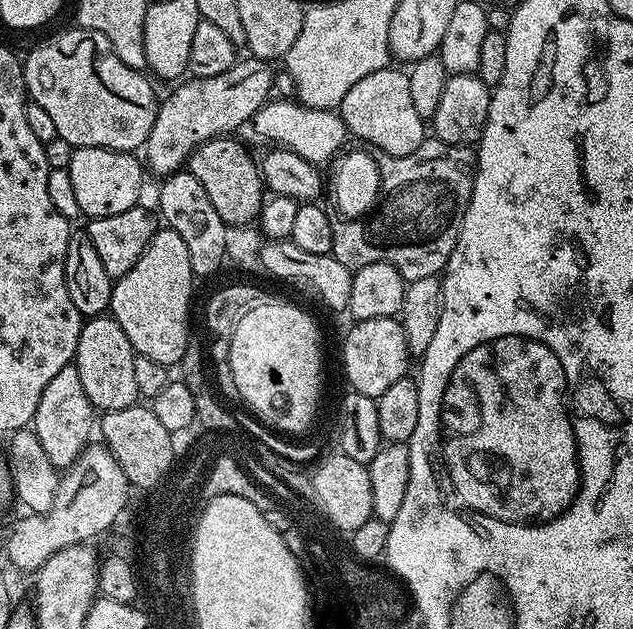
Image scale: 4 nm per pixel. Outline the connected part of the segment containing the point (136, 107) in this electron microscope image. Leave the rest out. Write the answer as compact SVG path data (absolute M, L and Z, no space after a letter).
M72 26L49 37L40 48L33 49L27 60L25 56L22 66L28 97L49 114L56 136L65 138L72 148L108 148L114 152L134 153L146 145L159 113L160 101L155 100L152 81L140 69L125 66L125 62L111 51L111 43L105 34Z

